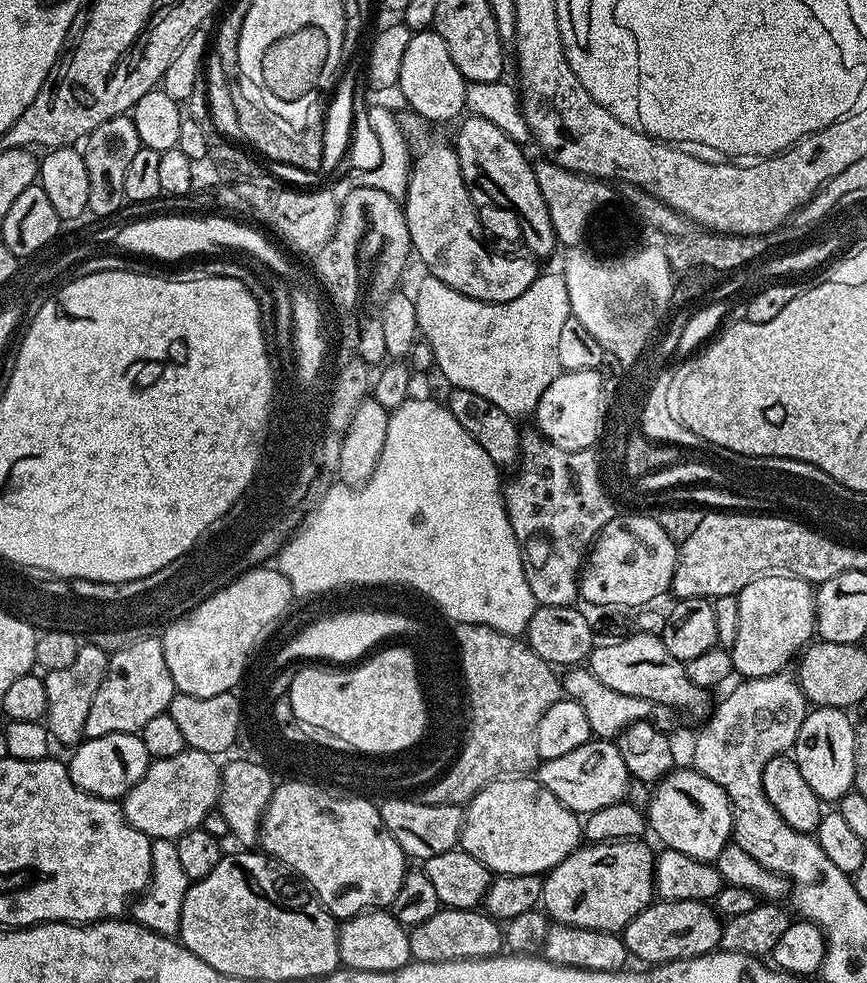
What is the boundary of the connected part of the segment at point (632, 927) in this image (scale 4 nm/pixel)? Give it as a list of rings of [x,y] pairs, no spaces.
[[[660,900],[659,902],[653,902],[649,904],[646,910],[642,910],[633,920],[631,920],[628,925],[624,928],[622,933],[622,939],[624,945],[628,947],[629,957],[635,958],[636,956],[640,960],[645,960],[643,963],[648,966],[655,966],[657,964],[669,964],[675,960],[689,960],[695,956],[701,956],[707,952],[714,952],[720,948],[720,939],[724,933],[724,924],[722,923],[721,917],[718,915],[715,907],[711,903],[705,902],[703,900]]]

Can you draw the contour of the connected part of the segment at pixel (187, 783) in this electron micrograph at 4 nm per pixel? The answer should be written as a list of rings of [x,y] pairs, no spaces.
[[[185,747],[184,751],[174,754],[174,758],[152,760],[146,774],[133,788],[122,797],[124,817],[134,830],[142,830],[152,840],[176,840],[182,834],[201,827],[206,818],[217,807],[220,785],[222,783],[222,768],[216,756],[206,754],[202,750]]]

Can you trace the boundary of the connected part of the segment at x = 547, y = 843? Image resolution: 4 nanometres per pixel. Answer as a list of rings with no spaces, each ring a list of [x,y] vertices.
[[[531,775],[523,776],[506,776],[501,779],[490,782],[482,790],[478,790],[478,794],[474,794],[474,798],[468,801],[464,808],[464,821],[462,822],[462,830],[460,831],[459,847],[467,850],[472,856],[478,858],[478,862],[488,865],[488,871],[496,874],[511,874],[513,872],[529,872],[535,876],[548,873],[552,869],[553,864],[562,862],[564,856],[569,856],[573,848],[579,848],[582,843],[582,820],[579,815],[573,814],[569,808],[564,808],[562,802],[558,802],[554,798],[554,794],[550,794],[546,790],[546,786],[542,786],[540,781]]]

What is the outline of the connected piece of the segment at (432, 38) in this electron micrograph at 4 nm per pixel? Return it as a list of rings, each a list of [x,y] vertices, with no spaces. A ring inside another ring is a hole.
[[[435,30],[412,33],[406,46],[406,54],[402,57],[398,92],[404,95],[405,102],[422,119],[433,120],[436,124],[444,124],[452,119],[455,121],[465,111],[468,86],[469,83],[458,70],[458,66],[454,66],[454,58],[450,58],[450,49],[446,47],[442,34]]]

